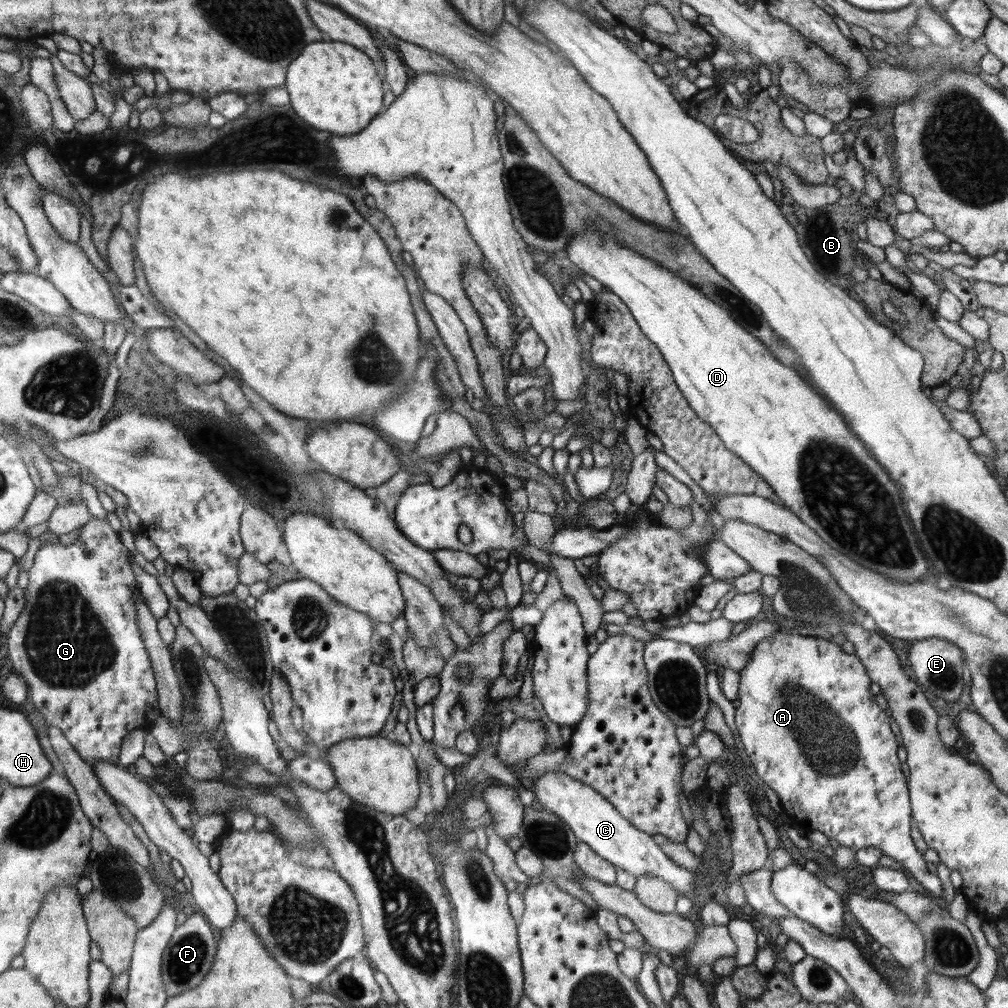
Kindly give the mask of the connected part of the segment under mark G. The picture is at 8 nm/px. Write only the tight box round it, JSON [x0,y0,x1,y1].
[7,519,161,766]

